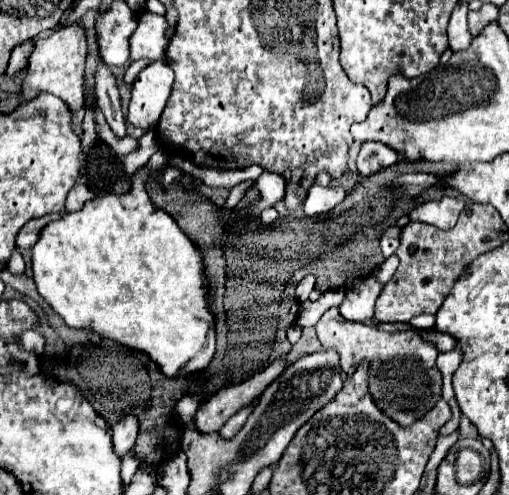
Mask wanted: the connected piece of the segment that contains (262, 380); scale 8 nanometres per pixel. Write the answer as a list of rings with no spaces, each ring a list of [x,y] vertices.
[[[278,358],[264,372],[254,374],[246,382],[240,382],[216,392],[196,412],[198,430],[204,434],[218,432],[224,426],[224,422],[230,416],[234,416],[240,408],[252,406],[258,400],[258,396],[284,372],[284,368],[286,368],[286,360]]]

